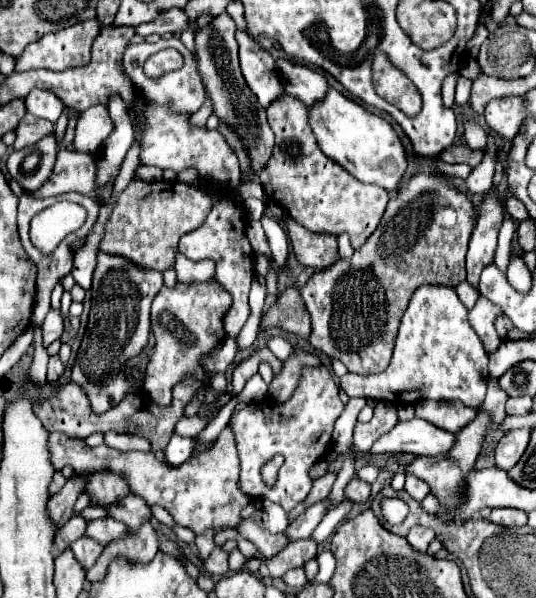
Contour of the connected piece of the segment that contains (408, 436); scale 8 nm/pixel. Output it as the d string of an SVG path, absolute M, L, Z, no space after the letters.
M413 417L411 421L397 421L397 425L389 433L375 441L369 453L377 455L409 451L415 455L435 455L447 453L447 449L451 449L453 443L455 443L453 433L447 433L419 417Z

